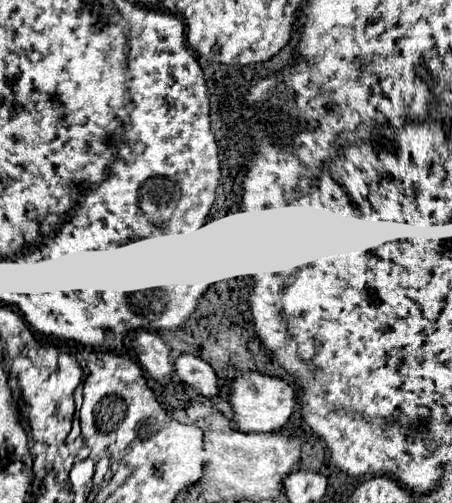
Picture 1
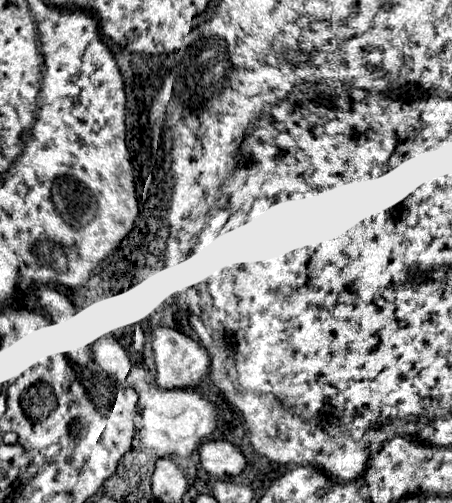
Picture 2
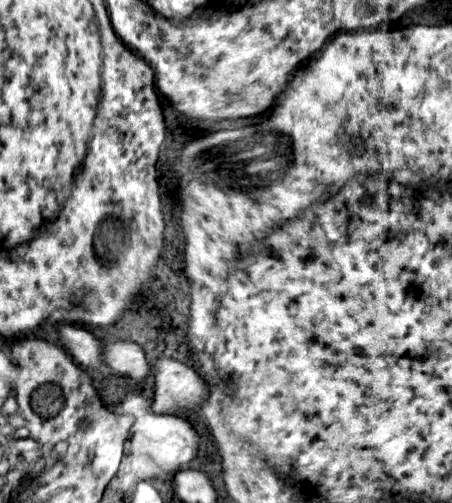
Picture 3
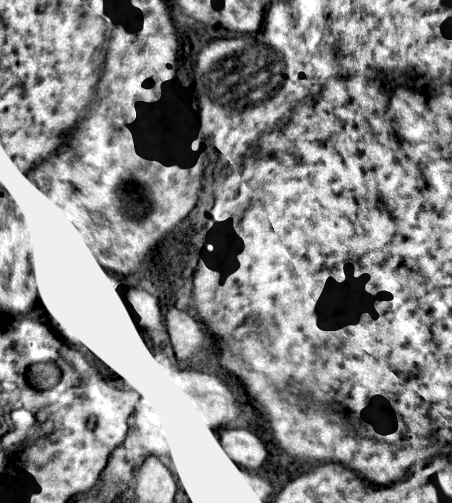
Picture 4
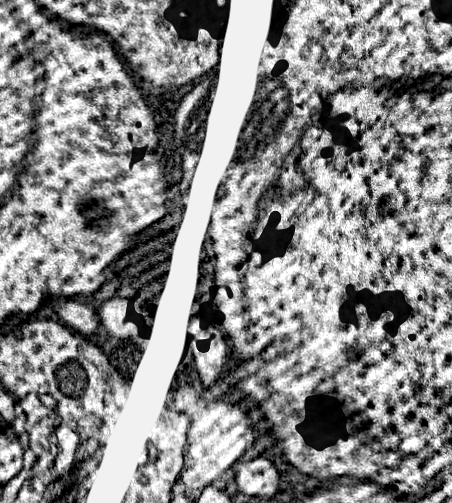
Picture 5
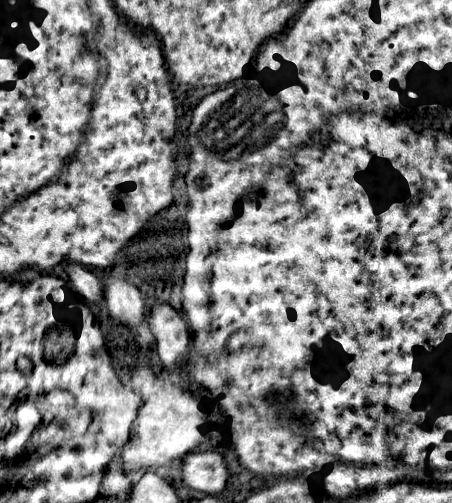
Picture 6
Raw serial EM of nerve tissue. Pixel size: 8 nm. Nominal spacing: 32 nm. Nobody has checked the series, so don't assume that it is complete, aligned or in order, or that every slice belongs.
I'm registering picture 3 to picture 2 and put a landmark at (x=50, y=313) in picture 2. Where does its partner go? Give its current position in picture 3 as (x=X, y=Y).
(x=72, y=348)

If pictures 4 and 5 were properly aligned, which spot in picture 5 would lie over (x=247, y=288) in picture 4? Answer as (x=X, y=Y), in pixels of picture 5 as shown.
(x=275, y=307)

